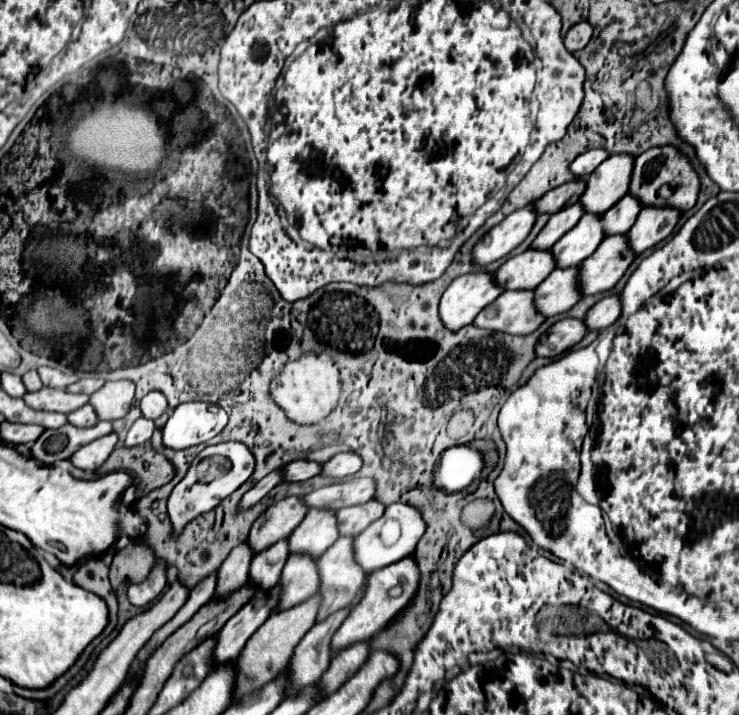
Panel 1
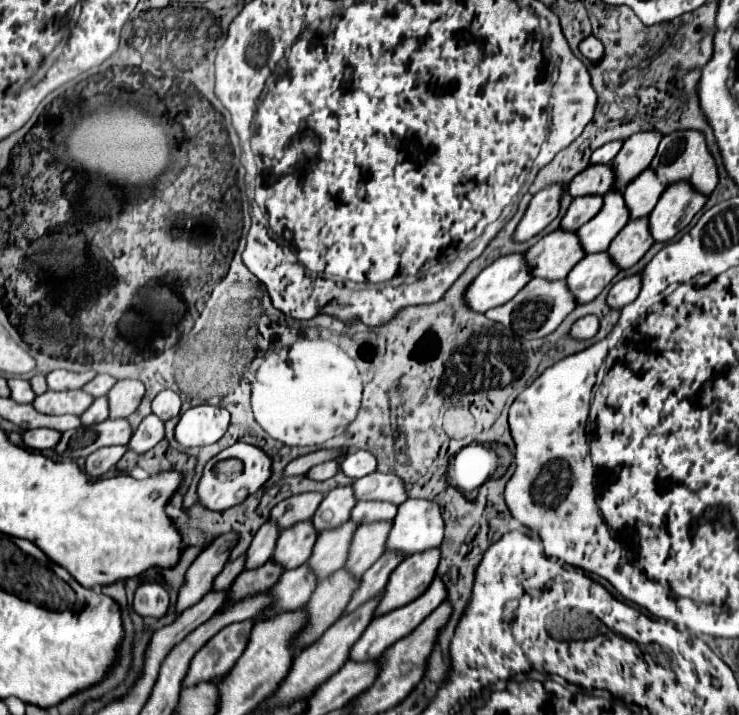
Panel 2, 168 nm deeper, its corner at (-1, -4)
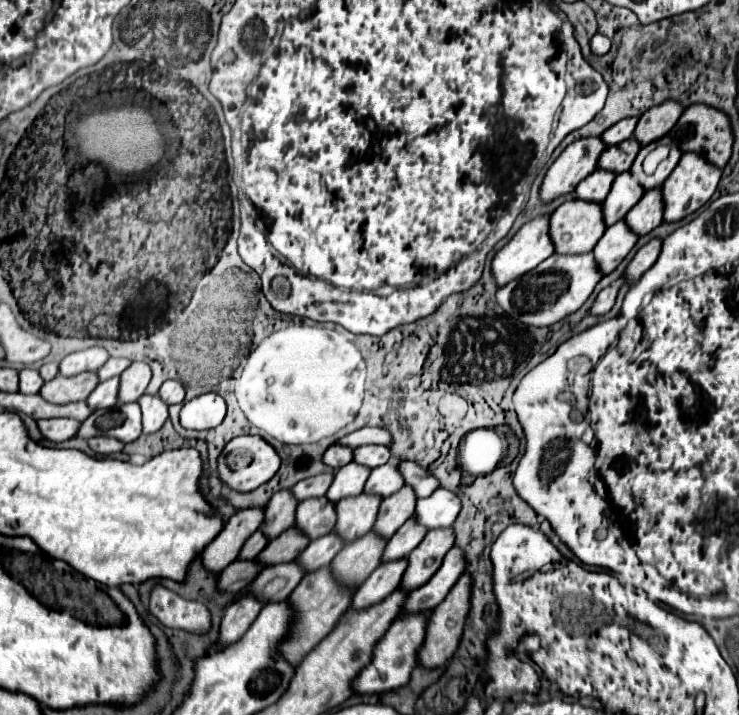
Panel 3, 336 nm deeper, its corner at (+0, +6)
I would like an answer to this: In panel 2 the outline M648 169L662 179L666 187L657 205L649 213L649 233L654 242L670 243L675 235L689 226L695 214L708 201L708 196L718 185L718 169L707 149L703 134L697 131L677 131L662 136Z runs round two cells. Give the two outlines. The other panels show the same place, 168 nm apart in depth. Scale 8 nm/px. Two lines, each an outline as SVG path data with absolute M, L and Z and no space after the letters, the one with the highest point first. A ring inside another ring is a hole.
M677 131L672 132L672 135L662 136L648 169L662 179L665 187L672 187L675 183L687 183L694 191L706 197L718 185L718 169L707 149L703 134L697 131Z
M687 183L666 187L648 217L649 233L654 242L672 242L675 235L689 226L707 199Z

